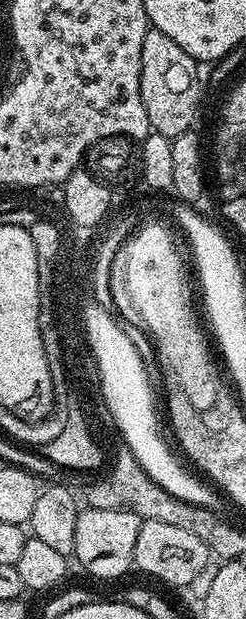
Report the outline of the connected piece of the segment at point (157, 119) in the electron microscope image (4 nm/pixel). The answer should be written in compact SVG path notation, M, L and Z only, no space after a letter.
M148 29L145 44L141 44L141 100L154 133L172 139L192 129L203 98L199 91L199 70L200 63L181 44L169 40L165 32Z

